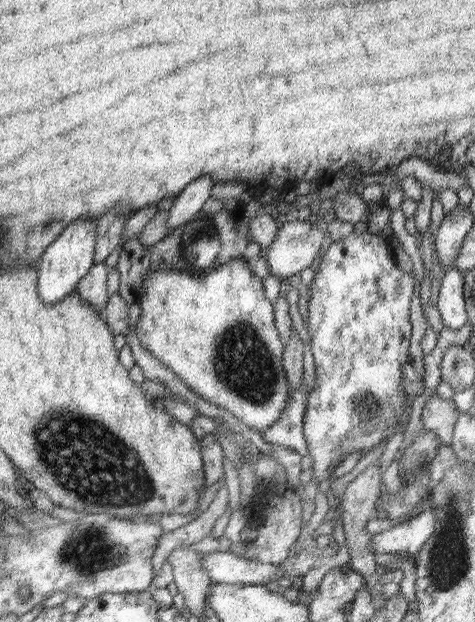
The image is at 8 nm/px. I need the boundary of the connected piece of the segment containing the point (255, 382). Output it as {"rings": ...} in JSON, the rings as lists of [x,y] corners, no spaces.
{"rings":[[[234,259],[234,261],[228,261],[226,265],[220,265],[216,269],[208,269],[205,272],[198,272],[192,268],[184,271],[180,271],[180,269],[150,271],[150,277],[146,277],[144,291],[142,291],[140,298],[142,298],[139,303],[142,306],[142,317],[140,317],[138,327],[136,327],[140,344],[150,356],[155,356],[166,367],[170,368],[192,392],[217,407],[236,415],[246,426],[254,430],[264,431],[282,417],[291,401],[289,378],[283,365],[285,345],[276,326],[275,305],[267,298],[263,279],[257,277],[252,271],[252,263],[244,261],[244,259]]]}

